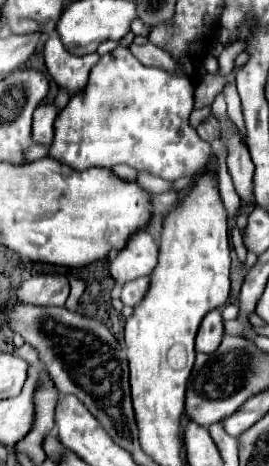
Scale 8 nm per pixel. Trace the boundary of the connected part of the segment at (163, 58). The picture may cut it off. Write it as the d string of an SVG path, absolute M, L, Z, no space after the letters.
M131 42L129 50L145 66L161 66L163 70L177 70L177 62L173 62L169 58L169 54L165 54L161 48L157 48L151 42L147 42L147 44L135 44L135 42Z

